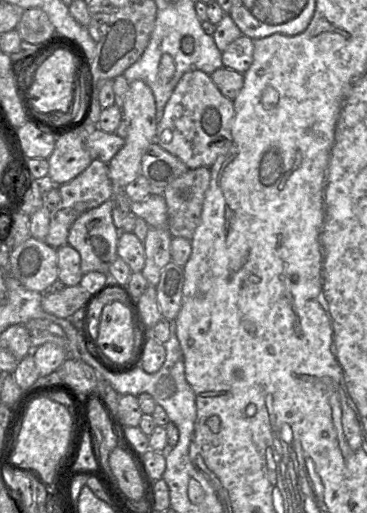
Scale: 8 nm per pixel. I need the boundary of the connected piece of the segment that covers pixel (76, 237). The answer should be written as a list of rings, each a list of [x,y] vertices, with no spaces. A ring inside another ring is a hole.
[[[107,200],[75,220],[67,244],[80,255],[83,274],[96,271],[109,275],[112,262],[118,257],[120,231],[112,220],[113,201]]]

